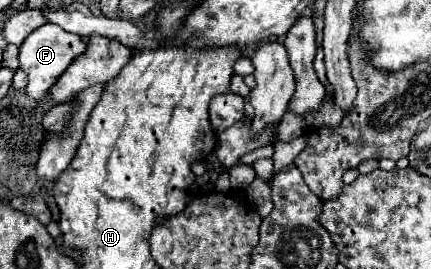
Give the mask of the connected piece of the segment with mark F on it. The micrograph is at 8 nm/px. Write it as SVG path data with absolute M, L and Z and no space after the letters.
M45 24L41 28L37 28L35 32L31 32L25 42L21 44L21 52L19 52L19 68L23 72L27 72L27 78L29 78L29 84L27 84L27 94L33 98L33 100L45 100L49 96L49 90L51 86L59 80L59 76L67 70L67 66L79 58L81 54L85 52L85 42L71 34L71 32L65 32L63 28L55 26L55 24Z

